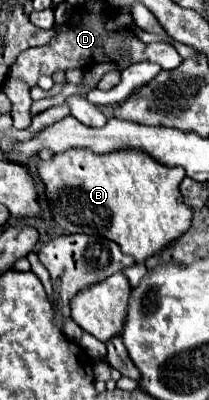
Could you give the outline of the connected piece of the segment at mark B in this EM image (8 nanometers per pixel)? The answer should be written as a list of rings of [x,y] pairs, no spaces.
[[[76,148],[56,154],[48,162],[40,160],[38,172],[46,186],[56,224],[70,234],[88,232],[114,240],[122,252],[134,256],[136,262],[144,262],[164,250],[192,224],[192,210],[184,204],[178,188],[184,170],[164,168],[140,152],[96,156],[94,152]]]

